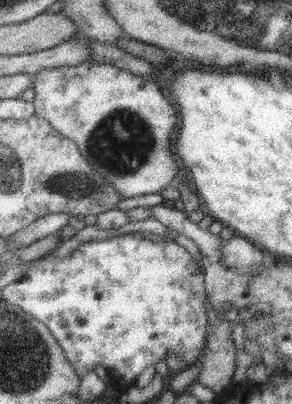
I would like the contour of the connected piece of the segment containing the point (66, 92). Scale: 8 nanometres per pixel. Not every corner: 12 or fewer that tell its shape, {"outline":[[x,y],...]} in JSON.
{"outline":[[89,60],[33,74],[34,114],[121,199],[159,193],[179,116]]}

